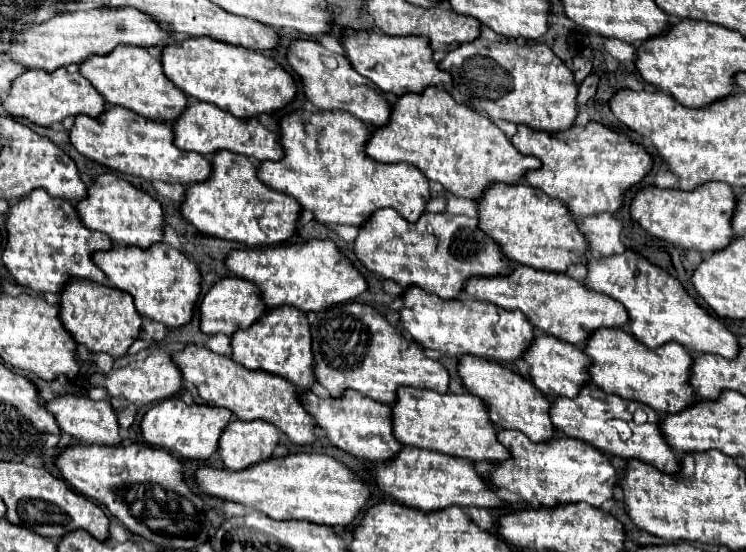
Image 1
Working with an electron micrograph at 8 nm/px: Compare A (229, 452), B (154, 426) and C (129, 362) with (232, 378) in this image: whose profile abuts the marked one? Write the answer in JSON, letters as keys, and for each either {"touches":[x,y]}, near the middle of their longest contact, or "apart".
{"A":{"touches":[262,420]},"B":{"touches":[222,407]},"C":{"touches":[178,369]}}

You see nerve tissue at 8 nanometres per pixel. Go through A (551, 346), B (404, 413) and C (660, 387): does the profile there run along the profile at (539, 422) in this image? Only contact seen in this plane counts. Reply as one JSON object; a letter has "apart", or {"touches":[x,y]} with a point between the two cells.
{"A":{"touches":[535,386]},"B":{"touches":[484,406]},"C":"apart"}

